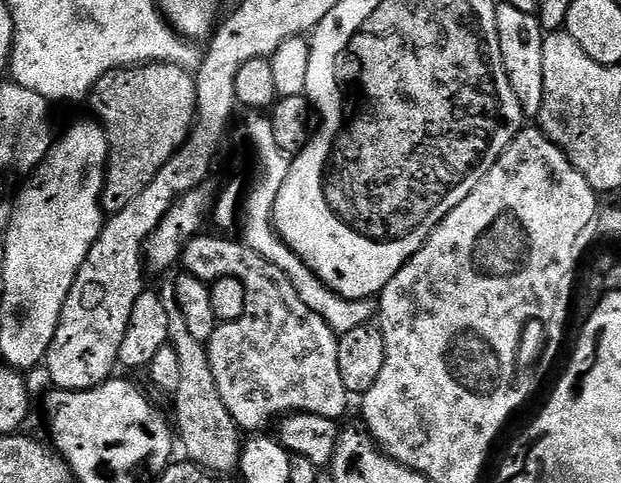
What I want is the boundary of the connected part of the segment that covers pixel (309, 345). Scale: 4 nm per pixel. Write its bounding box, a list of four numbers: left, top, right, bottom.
[180,235,351,435]

